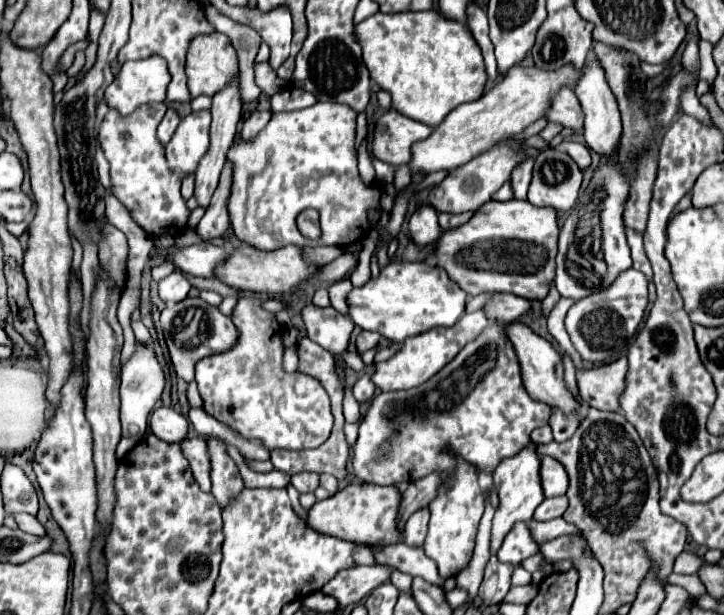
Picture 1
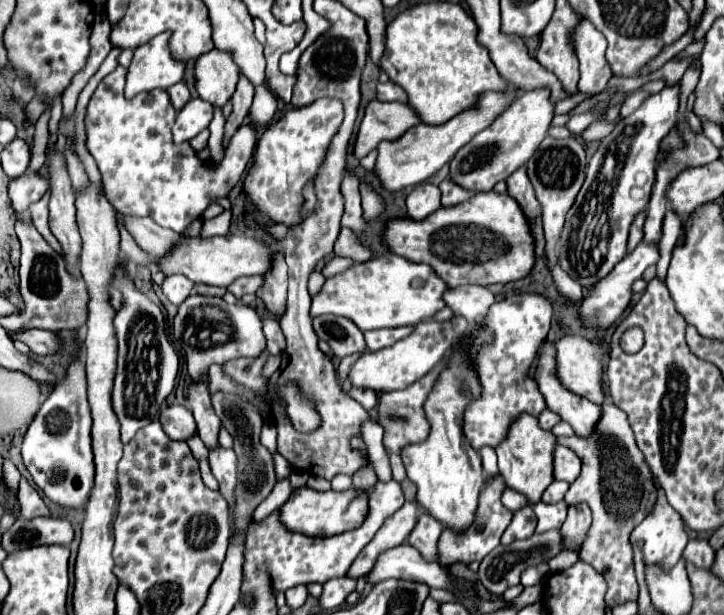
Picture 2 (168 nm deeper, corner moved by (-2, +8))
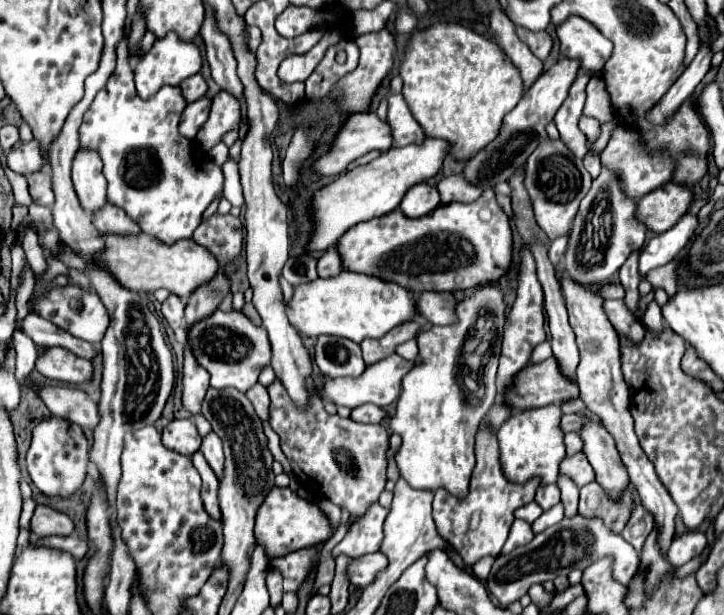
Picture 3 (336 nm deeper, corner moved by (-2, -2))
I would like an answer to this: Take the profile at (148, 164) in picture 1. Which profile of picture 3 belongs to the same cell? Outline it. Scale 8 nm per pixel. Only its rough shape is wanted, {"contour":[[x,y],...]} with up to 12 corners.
{"contour":[[117,67],[81,123],[107,199],[143,233],[189,239],[223,173],[165,85]]}

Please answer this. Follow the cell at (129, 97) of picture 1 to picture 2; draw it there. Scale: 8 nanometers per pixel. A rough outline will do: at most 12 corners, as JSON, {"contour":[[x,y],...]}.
{"contour":[[169,33],[135,49],[127,99],[169,89],[185,65],[165,49]]}

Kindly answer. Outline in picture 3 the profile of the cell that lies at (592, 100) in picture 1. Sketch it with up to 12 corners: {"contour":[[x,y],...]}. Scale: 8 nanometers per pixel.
{"contour":[[573,15],[557,27],[561,55],[601,75],[611,41]]}

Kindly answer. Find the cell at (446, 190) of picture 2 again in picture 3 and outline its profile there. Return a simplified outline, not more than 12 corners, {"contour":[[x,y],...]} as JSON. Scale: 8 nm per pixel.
{"contour":[[463,173],[443,177],[437,185],[441,203],[473,203],[481,187]]}

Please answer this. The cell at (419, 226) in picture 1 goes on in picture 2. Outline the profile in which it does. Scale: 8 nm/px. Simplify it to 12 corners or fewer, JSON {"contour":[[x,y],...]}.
{"contour":[[421,183],[407,195],[407,213],[423,221],[441,207],[437,185]]}

